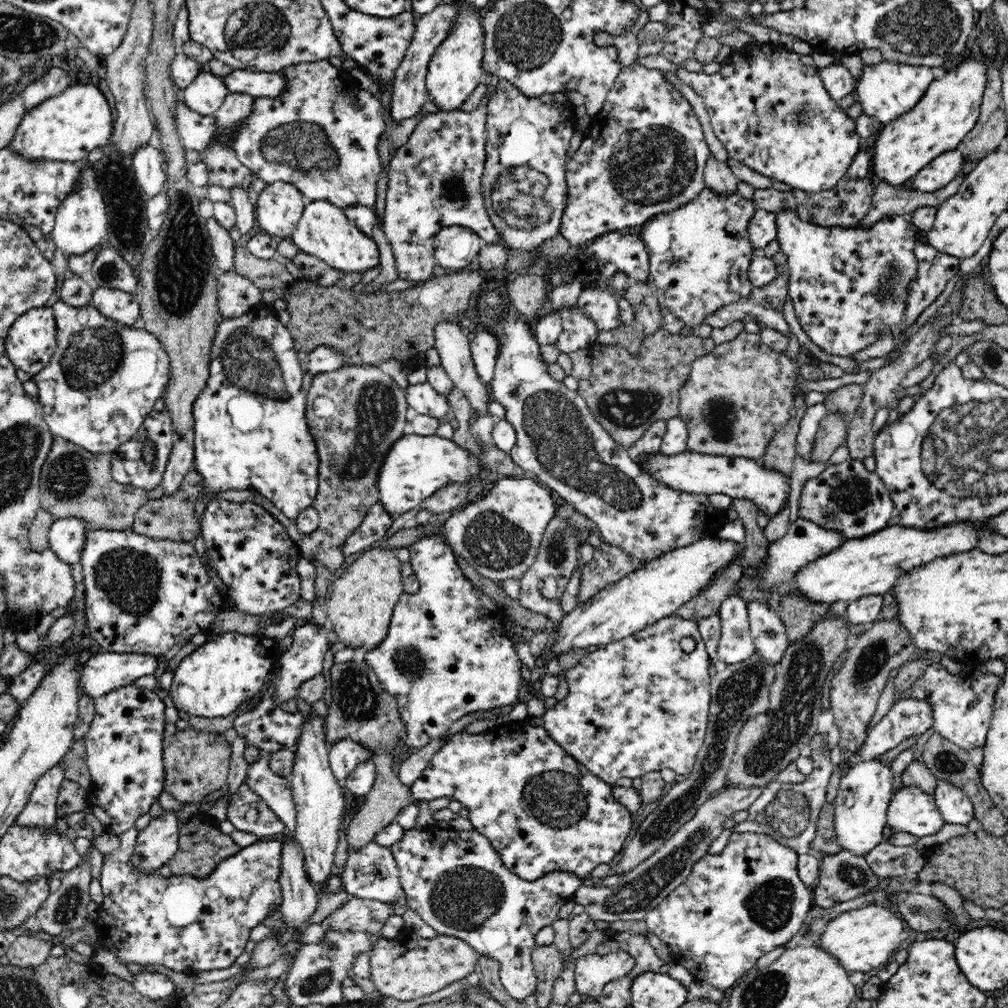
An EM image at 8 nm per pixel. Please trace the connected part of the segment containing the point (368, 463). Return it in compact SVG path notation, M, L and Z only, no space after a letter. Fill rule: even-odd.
M348 364L330 372L316 374L307 390L307 407L305 408L307 427L312 435L319 458L318 490L312 501L312 506L319 512L319 524L316 530L309 533L301 532L295 522L282 514L282 511L278 510L270 500L252 491L254 502L266 509L285 528L287 535L296 544L297 550L310 560L311 558L321 560L333 573L344 561L342 543L360 526L360 521L364 518L366 511L378 502L375 485L377 472L392 444L409 431L406 420L408 407L405 392L402 392L400 386L392 380L383 367L378 365ZM328 400L332 402L334 410L328 418L322 418L320 414L324 414L324 412L320 412L320 410L328 410Z

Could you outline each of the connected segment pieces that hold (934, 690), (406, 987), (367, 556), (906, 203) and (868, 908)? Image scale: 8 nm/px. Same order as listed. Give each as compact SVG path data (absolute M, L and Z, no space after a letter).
M940 663L930 664L913 684L914 699L926 699L933 707L933 727L950 742L962 750L983 748L991 726L995 692L1001 683L1001 676L984 674L977 665L970 665L965 672L956 675L948 673Z
M405 928L395 939L386 939L381 936L371 944L367 950L370 963L370 980L374 984L376 990L384 996L384 998L396 998L400 1002L412 1002L418 998L424 998L429 994L434 994L446 986L450 986L456 980L462 980L466 976L470 976L475 972L475 966L481 955L474 950L468 943L454 938L453 936L438 935L432 939L422 938L410 929Z
M374 547L354 559L330 587L330 598L324 600L332 628L343 646L374 650L388 634L392 612L404 595L400 560L396 548Z
M964 175L957 176L944 188L934 192L922 192L913 186L905 186L904 183L892 185L878 176L873 176L875 192L873 194L870 212L858 226L872 226L876 221L882 220L885 216L907 216L922 206L937 207L949 196L952 196L962 184Z
M867 904L840 913L830 920L818 944L840 959L848 972L862 970L866 973L878 966L884 967L894 959L898 946L904 942L904 934L906 934L904 920L893 908Z

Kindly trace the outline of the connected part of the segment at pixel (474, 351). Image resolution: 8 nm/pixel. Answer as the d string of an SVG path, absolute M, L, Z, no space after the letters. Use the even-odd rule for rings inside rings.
M480 330L469 342L469 347L476 375L488 385L495 372L497 340L489 332Z

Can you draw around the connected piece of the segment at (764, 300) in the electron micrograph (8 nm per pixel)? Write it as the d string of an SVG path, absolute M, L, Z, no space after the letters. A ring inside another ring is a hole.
M782 267L774 282L764 288L752 288L752 294L746 300L721 306L704 316L703 322L714 328L724 328L736 320L754 320L787 336L788 324L782 317L788 300L787 278L785 267Z

